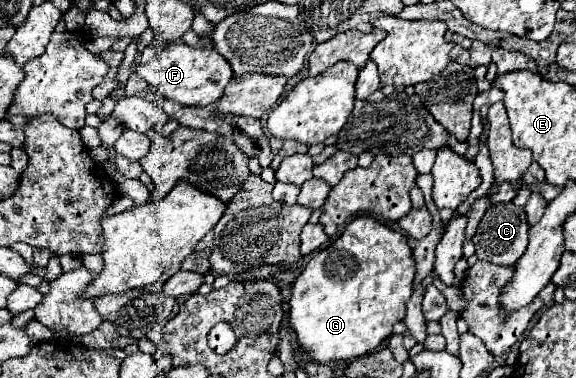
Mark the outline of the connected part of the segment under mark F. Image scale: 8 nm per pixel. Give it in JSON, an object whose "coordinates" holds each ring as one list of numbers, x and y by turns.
{"coordinates":[[185,42,167,44,153,60,149,60,147,64,139,64,135,68,135,72,147,84,155,86,163,96,167,96,169,100,179,102,183,106,207,106,207,104,217,102,223,88,227,86,227,82,233,76,229,62,219,52,191,48]]}

